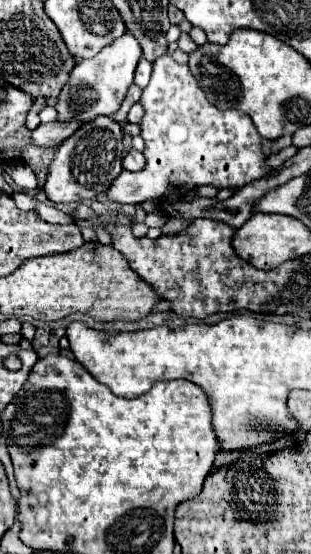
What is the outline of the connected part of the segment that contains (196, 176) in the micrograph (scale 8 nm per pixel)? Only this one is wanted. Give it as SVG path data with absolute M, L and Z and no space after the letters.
M162 56L154 62L154 72L150 78L150 84L142 92L140 104L144 106L146 114L142 118L142 138L146 142L144 148L144 158L146 158L146 168L138 172L122 172L114 184L108 188L108 200L120 202L120 204L142 204L146 200L158 200L160 196L168 194L172 190L172 176L176 186L204 186L212 184L216 188L242 188L244 184L258 180L268 174L264 168L264 154L260 150L260 134L256 132L250 116L246 116L240 110L218 110L214 108L202 88L198 88L198 82L194 80L192 72L188 66L178 64L172 60L172 56Z

